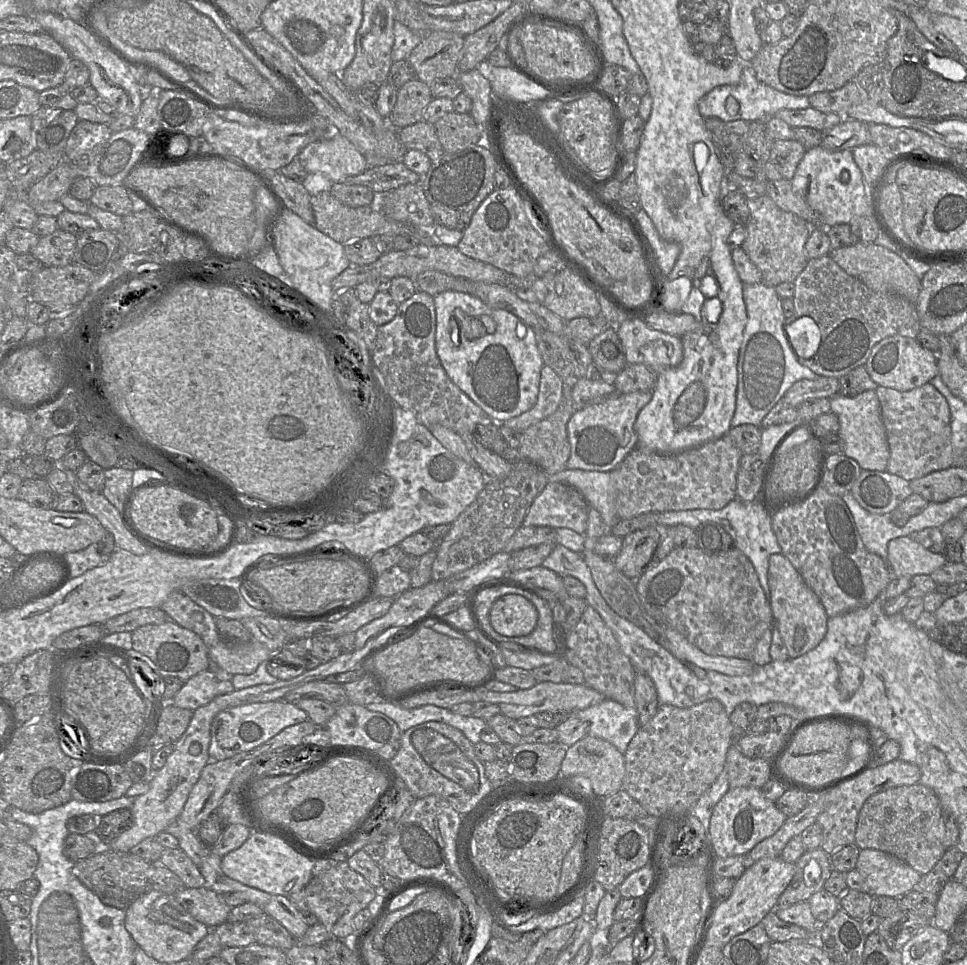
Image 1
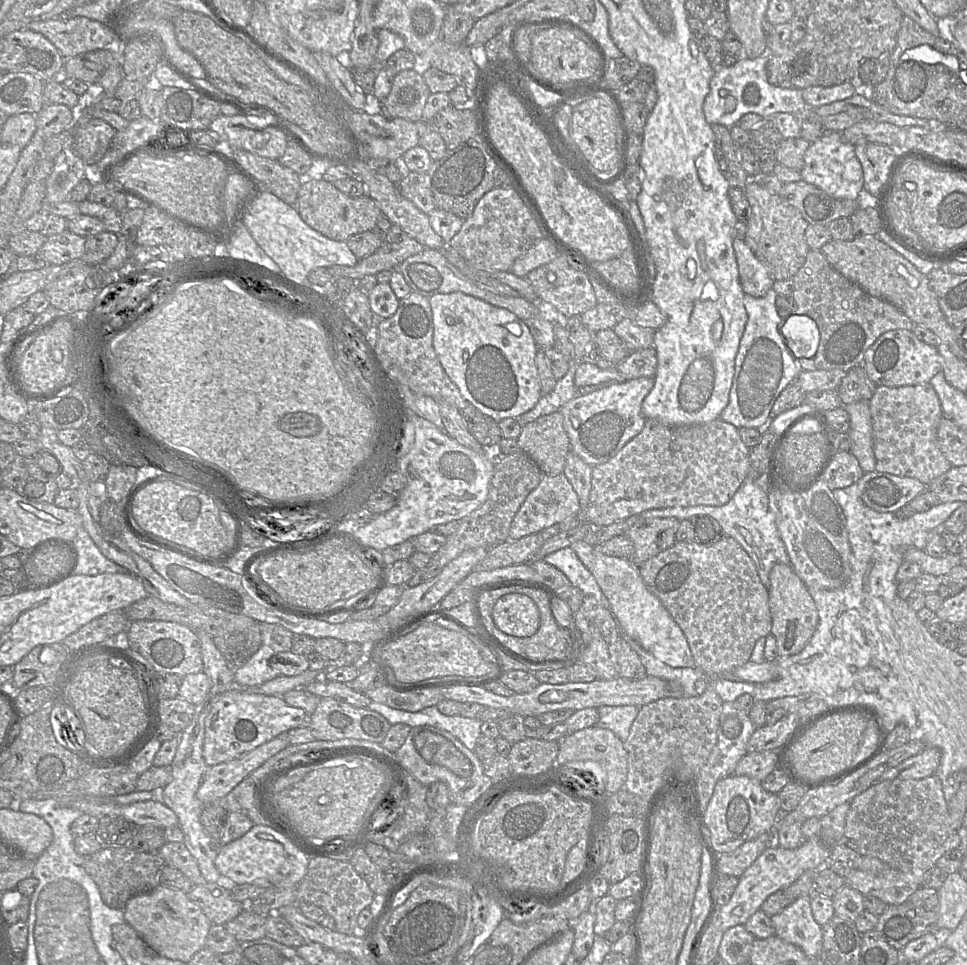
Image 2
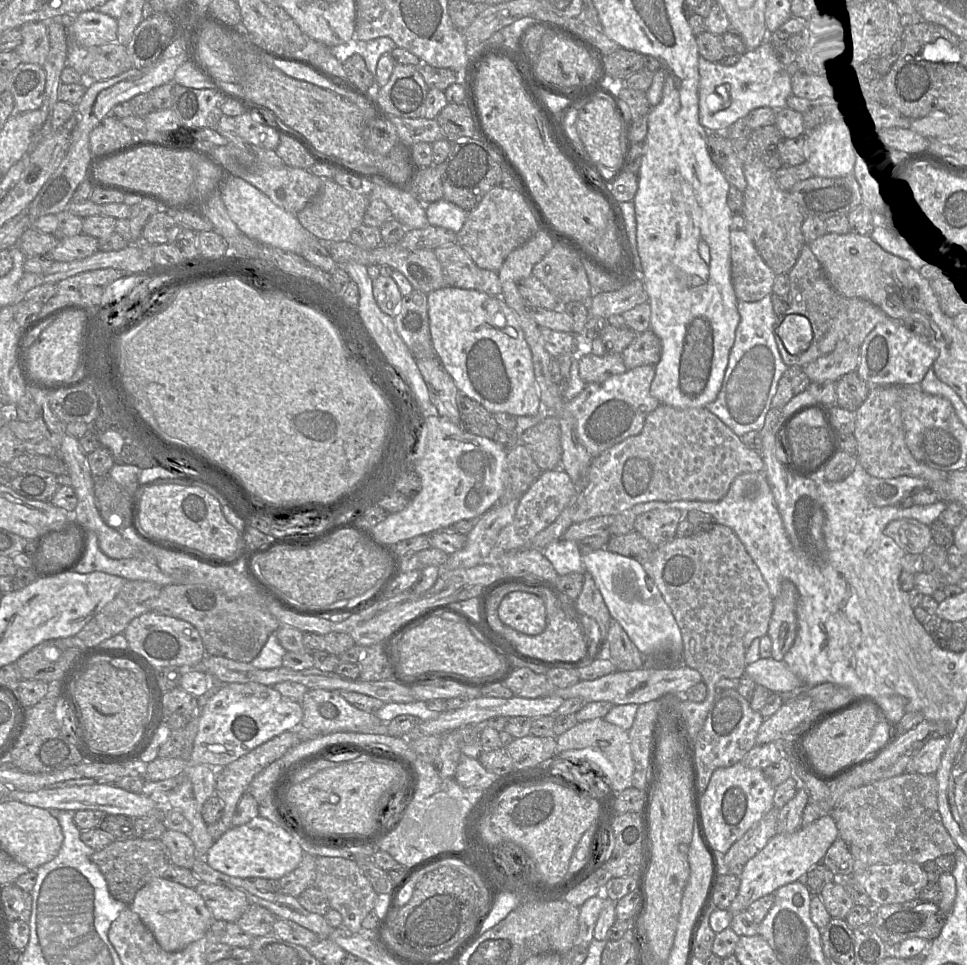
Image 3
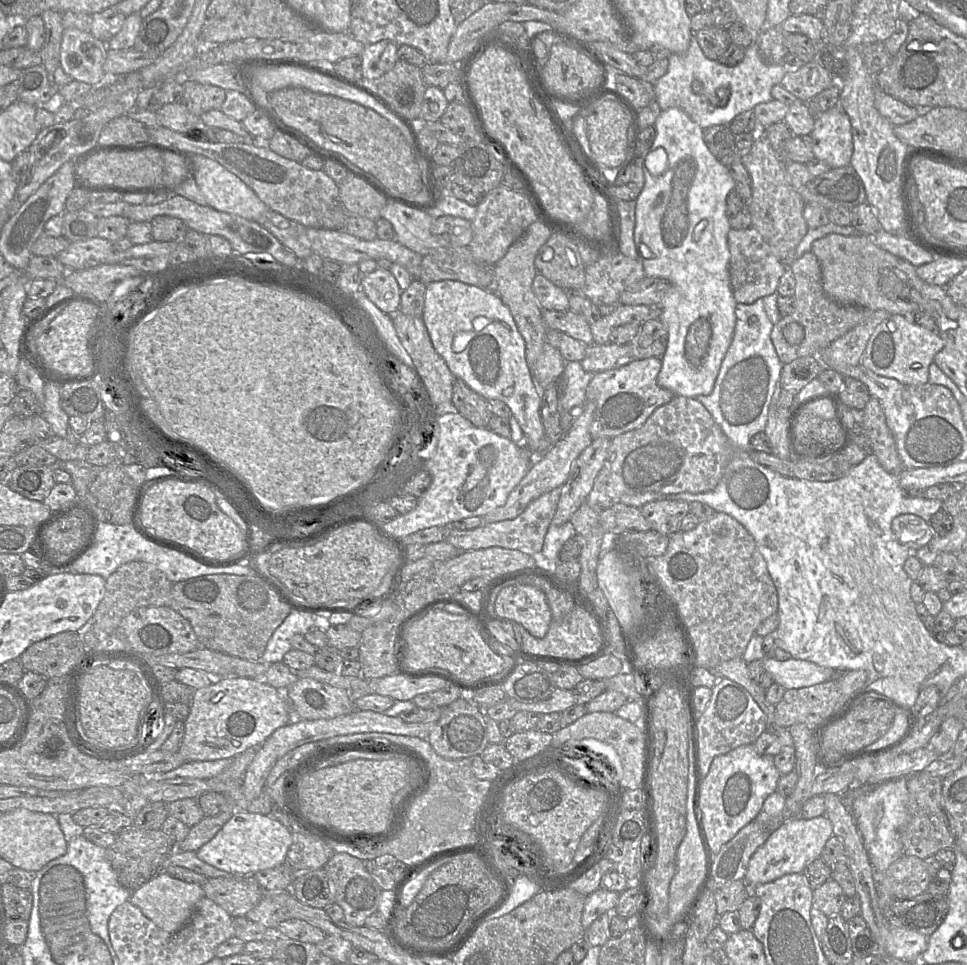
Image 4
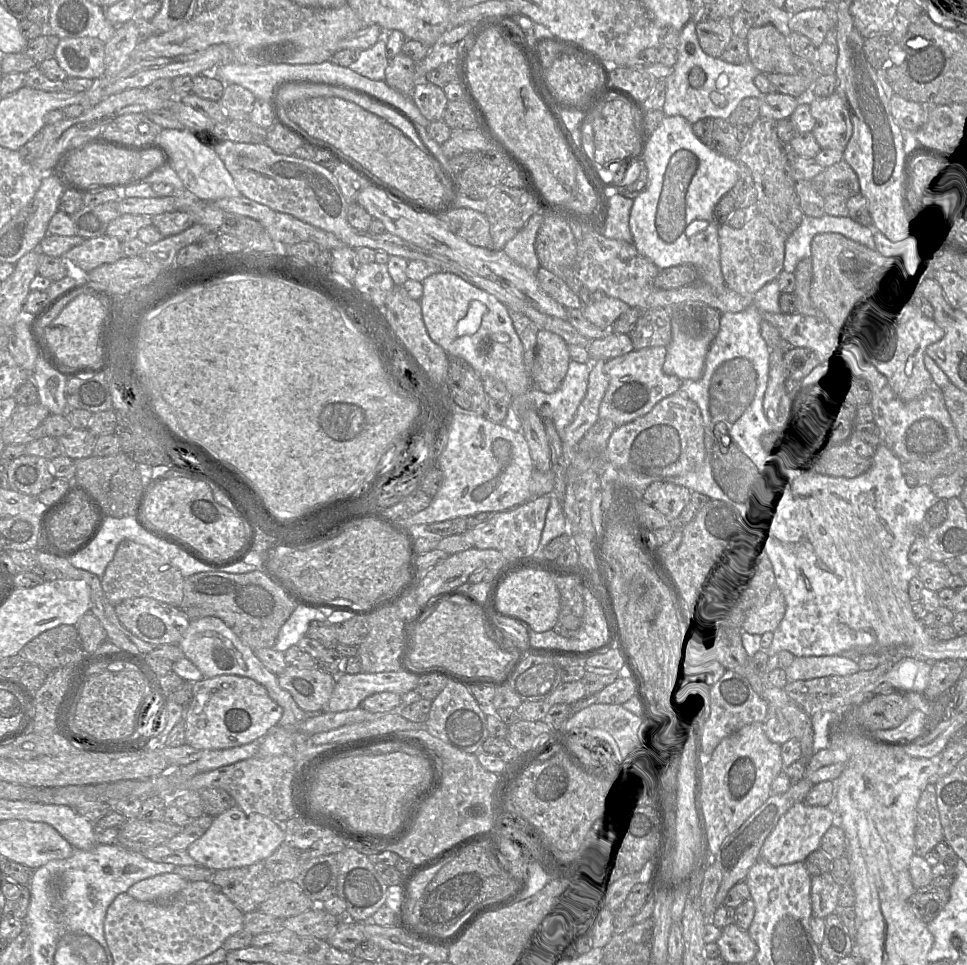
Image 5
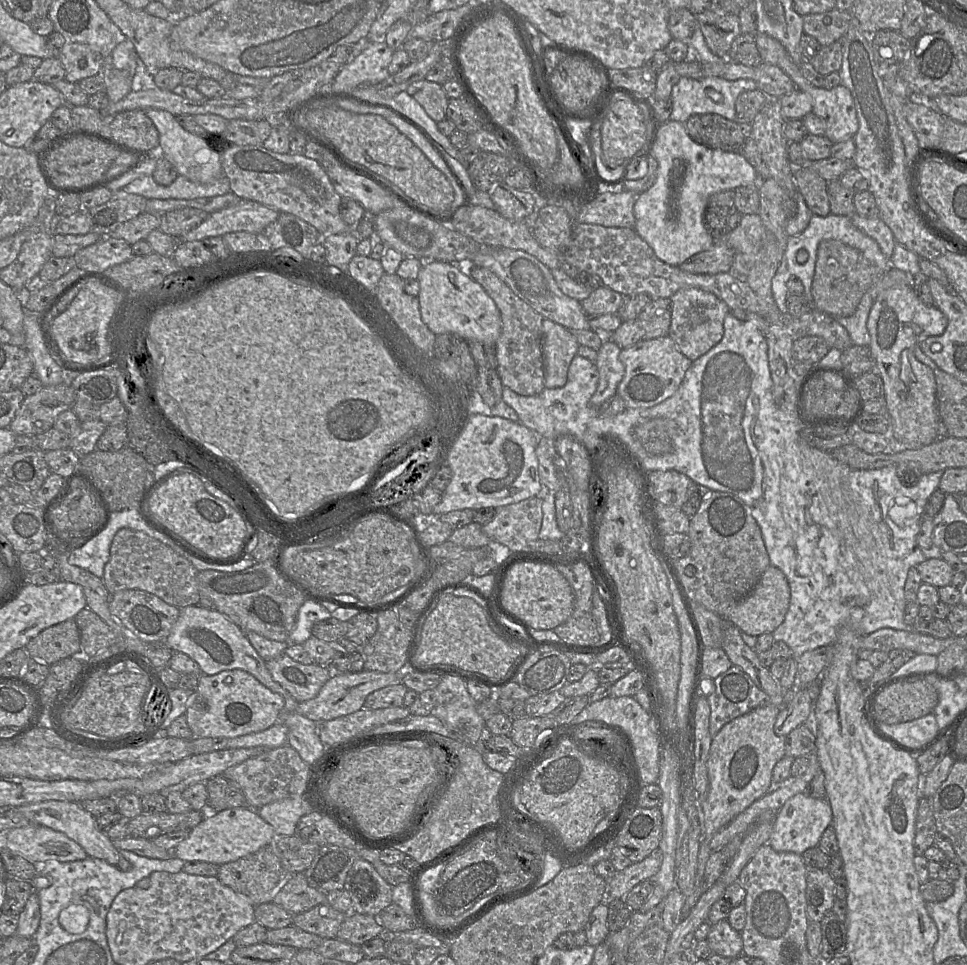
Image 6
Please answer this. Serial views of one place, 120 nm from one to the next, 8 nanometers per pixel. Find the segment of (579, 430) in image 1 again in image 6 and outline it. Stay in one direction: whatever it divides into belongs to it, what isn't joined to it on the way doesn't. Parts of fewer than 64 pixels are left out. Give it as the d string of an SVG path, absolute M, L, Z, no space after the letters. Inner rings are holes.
M669 335L643 339L630 347L621 349L619 359L625 366L625 374L617 387L616 394L623 399L626 408L648 408L671 397L679 388L686 371L692 363L692 360L680 352L677 344Z

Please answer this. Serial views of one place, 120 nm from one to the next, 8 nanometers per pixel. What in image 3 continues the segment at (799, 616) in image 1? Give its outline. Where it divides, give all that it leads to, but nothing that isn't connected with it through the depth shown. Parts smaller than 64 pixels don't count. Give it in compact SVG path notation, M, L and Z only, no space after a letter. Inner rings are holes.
M783 580L780 594L773 600L773 612L767 632L772 641L772 658L776 661L783 660L795 641L798 599L799 592L795 584L790 580Z

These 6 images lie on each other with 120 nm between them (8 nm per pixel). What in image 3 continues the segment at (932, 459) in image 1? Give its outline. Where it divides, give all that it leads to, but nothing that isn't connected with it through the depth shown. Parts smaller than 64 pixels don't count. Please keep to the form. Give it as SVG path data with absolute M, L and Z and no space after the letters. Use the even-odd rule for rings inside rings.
M871 386L868 397L855 411L854 436L858 443L857 459L873 477L896 478L912 476L925 479L928 487L937 492L939 501L949 501L948 472L929 467L917 461L905 440L905 428L901 414L902 386Z

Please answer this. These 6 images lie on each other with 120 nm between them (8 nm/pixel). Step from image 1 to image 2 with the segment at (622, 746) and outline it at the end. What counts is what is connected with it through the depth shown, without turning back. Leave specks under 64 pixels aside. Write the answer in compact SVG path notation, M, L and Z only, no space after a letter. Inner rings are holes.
M601 706L597 708L599 721L596 727L612 731L621 741L626 741L630 728L637 717L640 707L636 706Z

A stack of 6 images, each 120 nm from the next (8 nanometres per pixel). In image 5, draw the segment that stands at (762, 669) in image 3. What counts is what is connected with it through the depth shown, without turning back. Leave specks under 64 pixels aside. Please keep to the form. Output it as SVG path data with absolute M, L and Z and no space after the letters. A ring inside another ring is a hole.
M841 655L795 657L785 670L787 682L826 676L848 676L860 671L857 659Z

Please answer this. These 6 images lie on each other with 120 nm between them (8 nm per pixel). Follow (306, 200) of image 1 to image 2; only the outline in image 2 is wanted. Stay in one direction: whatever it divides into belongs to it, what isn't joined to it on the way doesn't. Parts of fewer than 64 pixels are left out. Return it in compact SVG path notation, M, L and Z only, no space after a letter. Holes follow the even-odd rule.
M227 150L234 160L260 185L289 205L296 205L304 178L272 160L246 150Z

